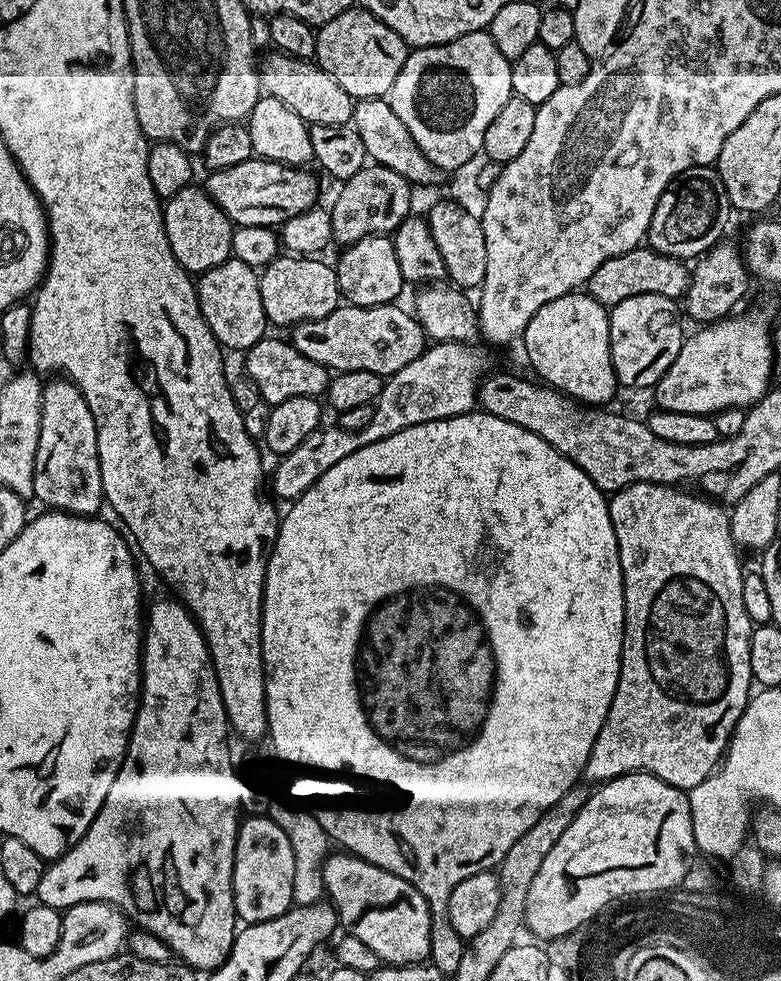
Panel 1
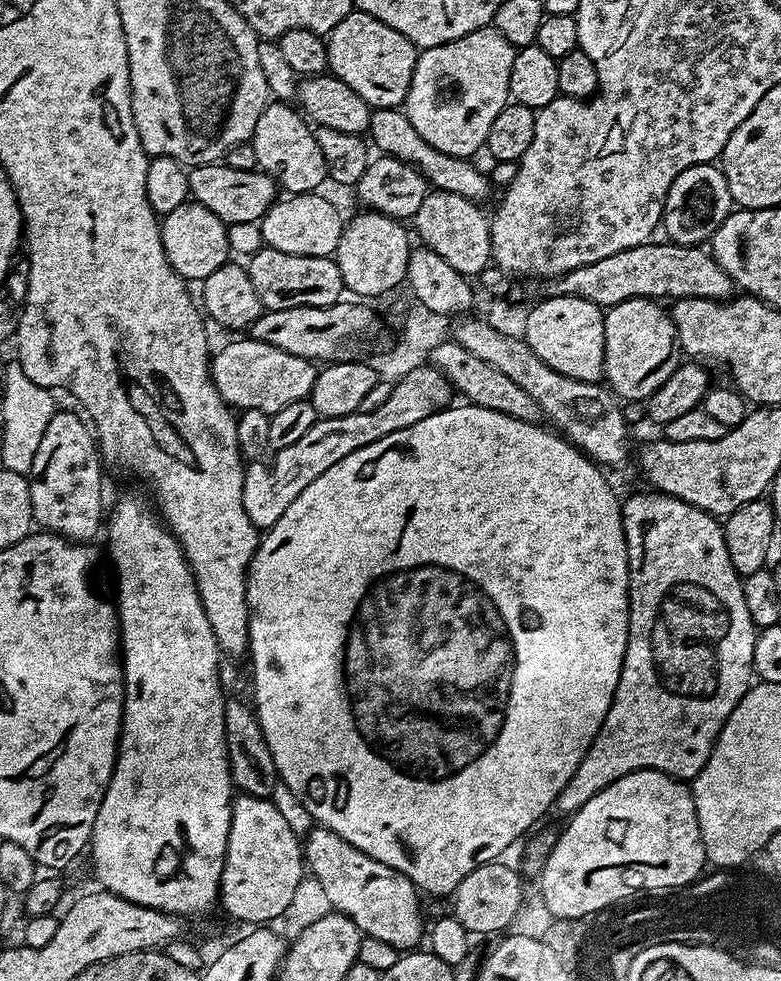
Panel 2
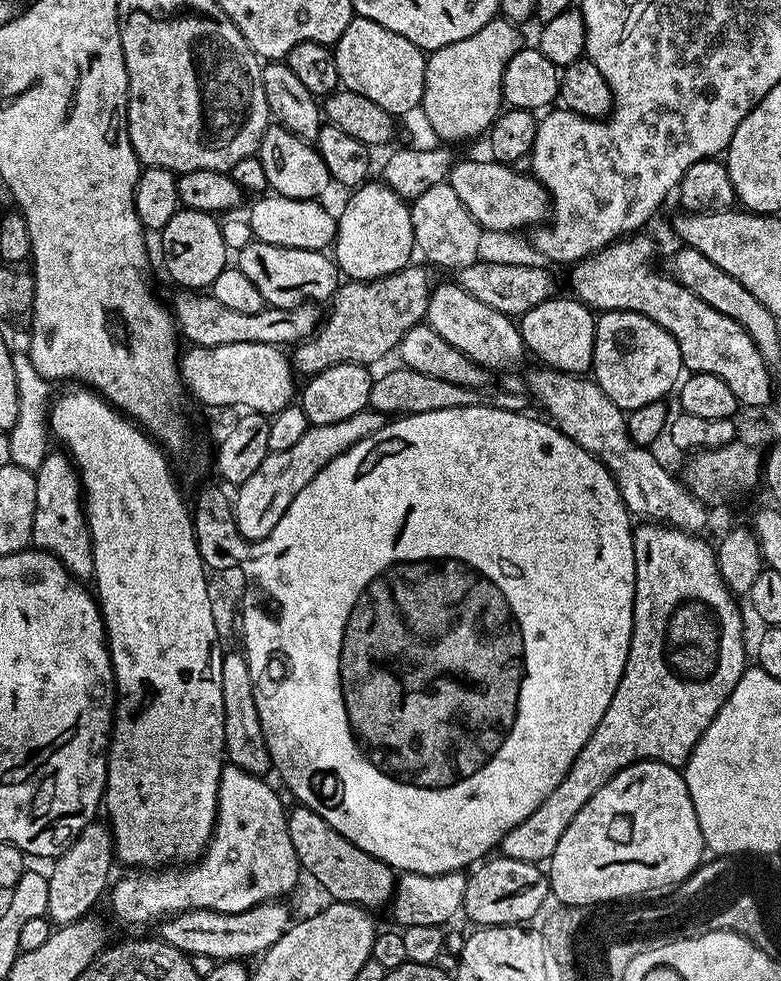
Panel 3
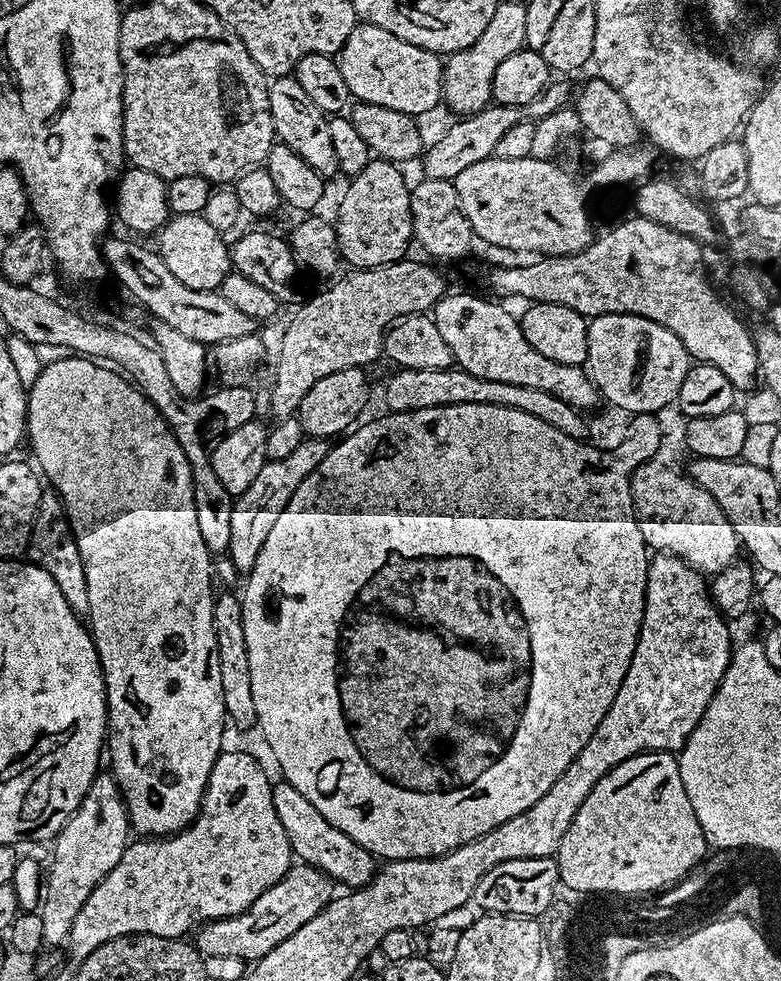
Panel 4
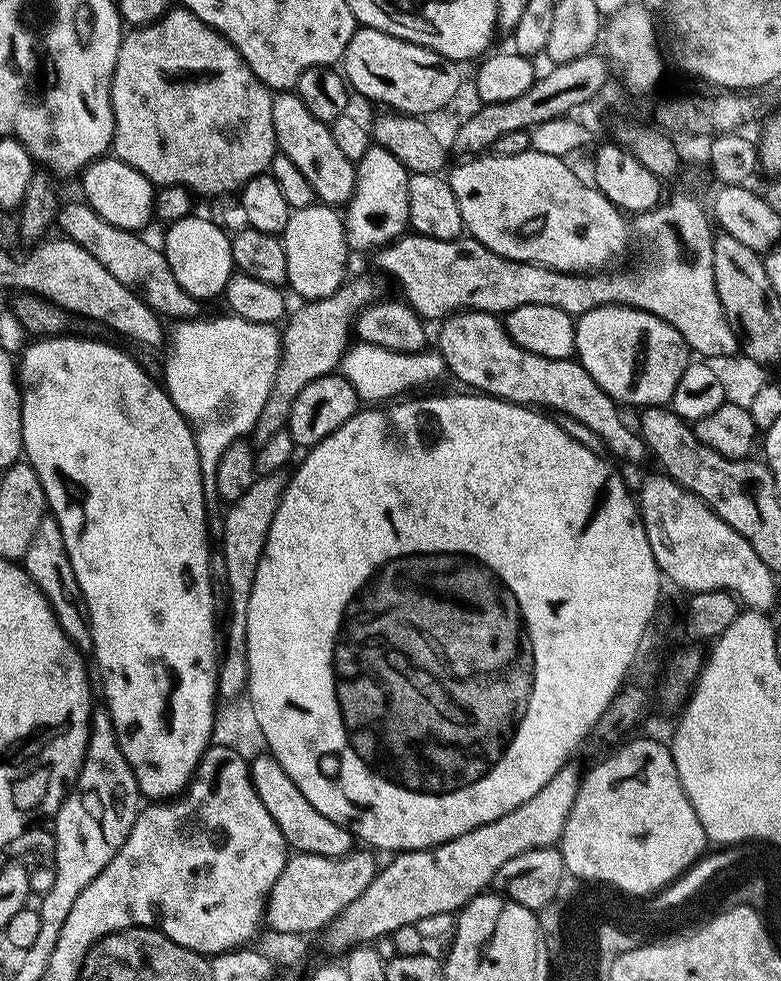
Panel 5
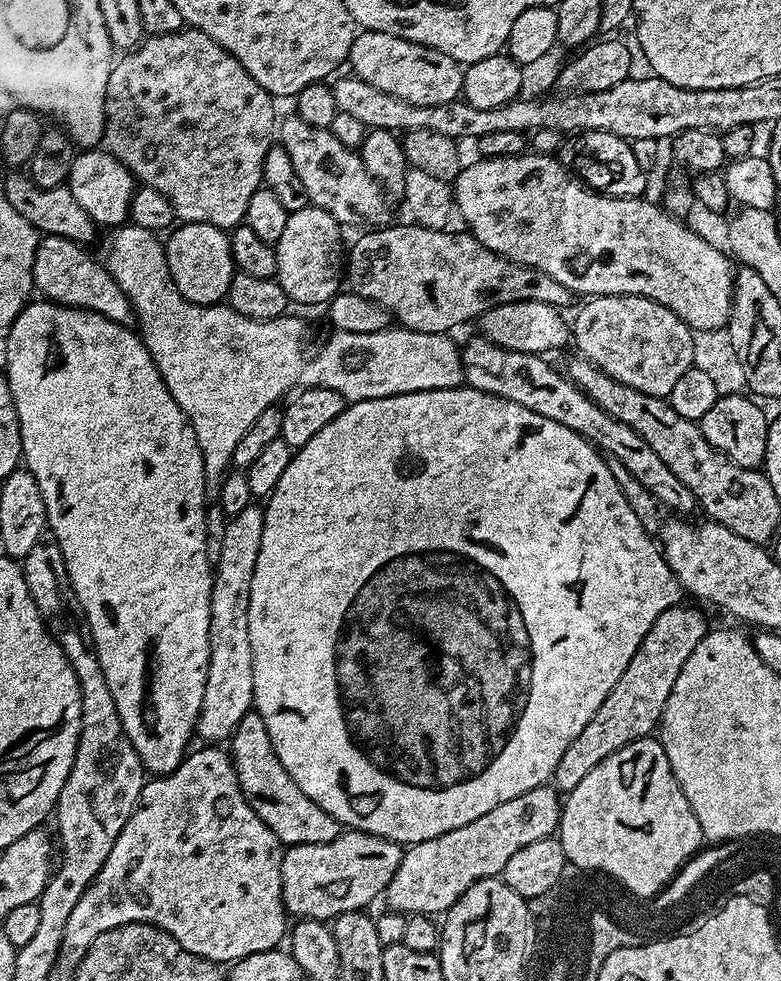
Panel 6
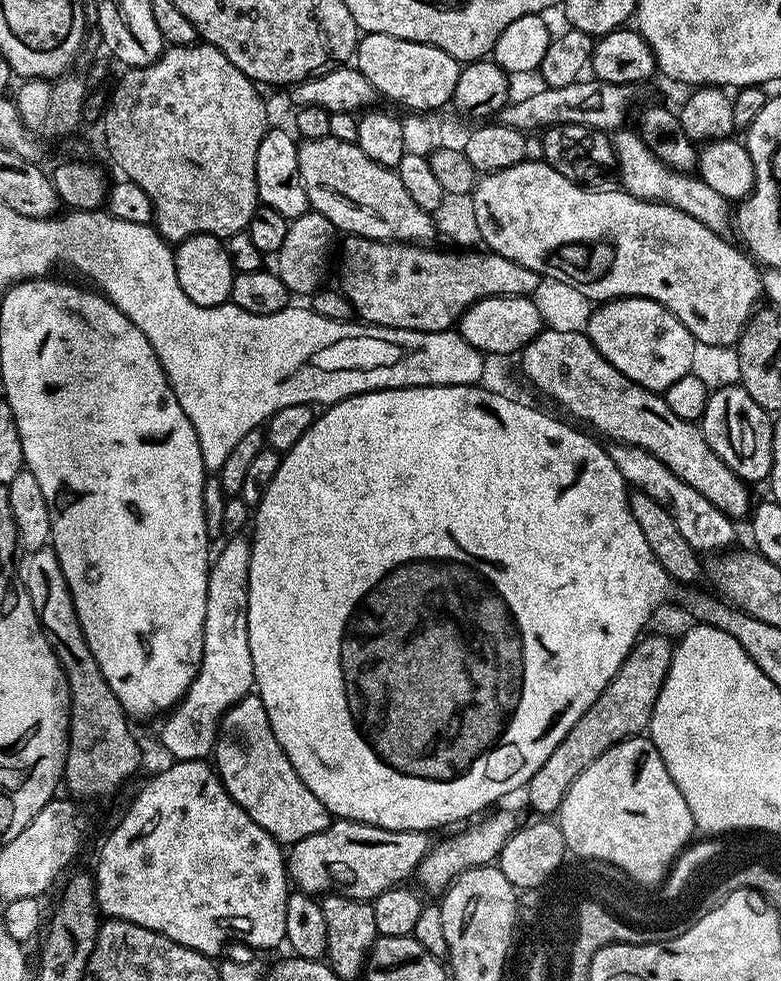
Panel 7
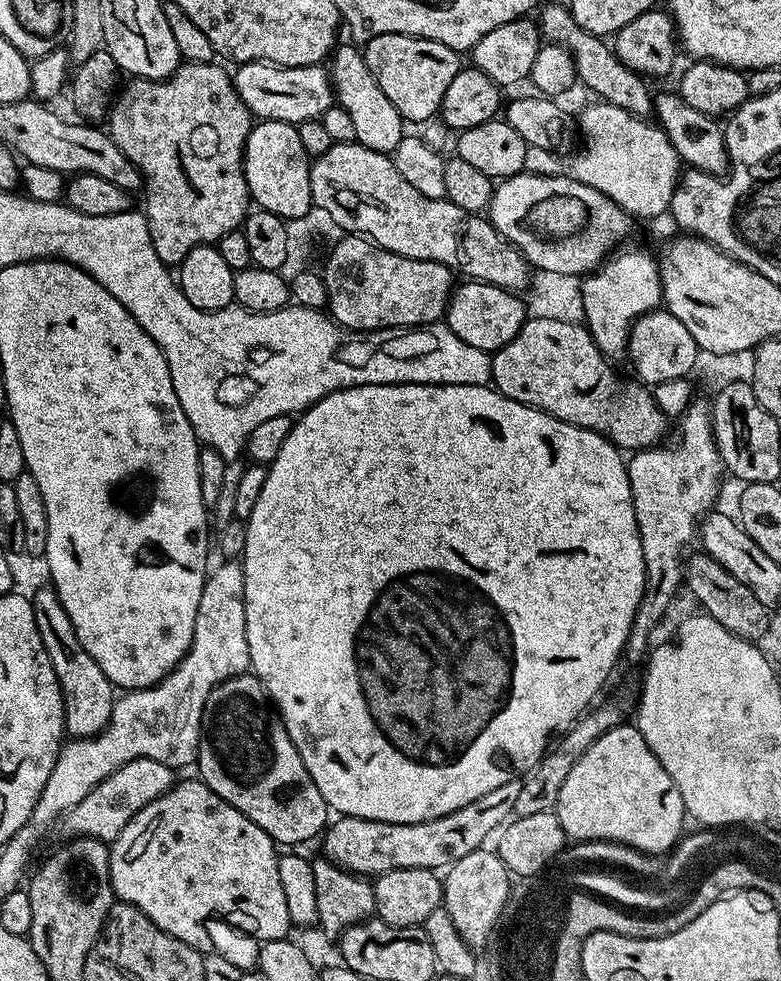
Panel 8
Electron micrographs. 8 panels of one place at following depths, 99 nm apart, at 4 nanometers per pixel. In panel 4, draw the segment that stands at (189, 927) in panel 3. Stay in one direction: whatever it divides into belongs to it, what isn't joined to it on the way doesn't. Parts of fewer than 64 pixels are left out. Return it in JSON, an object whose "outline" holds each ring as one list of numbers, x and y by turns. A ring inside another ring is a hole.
{"outline":[[297,863,270,890,258,894,245,912,227,916,221,920,210,920,201,924,194,932,194,943,200,955,242,958,246,962,261,960,278,942,286,942,294,930,306,926,314,914,322,911,334,899,333,881,324,872,311,868,309,864]]}

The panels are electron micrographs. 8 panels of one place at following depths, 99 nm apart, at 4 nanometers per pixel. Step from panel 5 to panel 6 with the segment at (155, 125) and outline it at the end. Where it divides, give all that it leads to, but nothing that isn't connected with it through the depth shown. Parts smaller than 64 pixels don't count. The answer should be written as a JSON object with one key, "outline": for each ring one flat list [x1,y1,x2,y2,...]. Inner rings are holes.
{"outline":[[185,27,179,32,161,36,149,35,143,42,125,51,121,56,124,57,121,60,119,57,110,70,110,82,106,82,103,147,114,158,118,158,118,162,125,164,143,187,158,190,158,194,166,194,166,198,174,206,177,221,185,224,218,226,225,230,243,225,246,206,250,206,250,198,254,198,254,194,262,186,266,154,274,147,274,141,278,136,278,115,276,116,276,108,272,105,275,104,273,96,262,90,262,86,258,86,258,82,254,82,250,74,246,74,238,58,222,50,222,46,214,42,214,38,202,34,197,28]]}

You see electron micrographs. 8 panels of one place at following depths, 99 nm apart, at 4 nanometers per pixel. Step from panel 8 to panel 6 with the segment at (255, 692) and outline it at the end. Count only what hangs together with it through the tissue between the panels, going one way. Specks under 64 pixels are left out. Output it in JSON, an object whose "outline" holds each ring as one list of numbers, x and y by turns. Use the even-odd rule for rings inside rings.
{"outline":[[256,711,247,712,242,722,238,722,230,737,231,744,230,755,238,774,238,786,254,814,258,814,258,818,262,818,262,822,266,822,266,826,274,830,281,845,317,844,330,842,340,836,342,825,330,814,326,814,322,806,306,798,306,794,302,794,302,786,298,786,298,782,290,778,286,766,278,762,270,734,266,734,266,722,262,722]]}

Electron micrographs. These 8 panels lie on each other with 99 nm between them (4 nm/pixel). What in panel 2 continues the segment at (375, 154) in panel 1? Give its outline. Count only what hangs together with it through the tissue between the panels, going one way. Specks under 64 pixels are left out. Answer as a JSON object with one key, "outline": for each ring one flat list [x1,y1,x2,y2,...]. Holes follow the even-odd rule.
{"outline":[[378,108,375,109,368,123,367,135,371,143,380,147,379,151,386,156,393,156,407,164,413,166,424,175,424,179,435,191,449,192,450,194,462,194,468,200,484,202,490,189,490,180,487,175,484,176,478,169,472,165,471,159,462,156,451,156,442,154,442,150,434,150,414,126,410,126,408,117,403,111,395,108]]}

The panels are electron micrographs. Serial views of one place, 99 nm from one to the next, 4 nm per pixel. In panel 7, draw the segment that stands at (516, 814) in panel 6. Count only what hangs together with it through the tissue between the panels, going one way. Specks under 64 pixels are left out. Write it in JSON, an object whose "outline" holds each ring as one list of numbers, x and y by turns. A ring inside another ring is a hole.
{"outline":[[495,812,488,814,493,816,485,815,469,823,465,827,469,827,465,832,460,832,457,836,442,841,441,844,433,843,429,847,426,858,422,858,414,873,415,879,420,879,420,884,426,891,443,893,466,870,482,868,499,861,502,846,506,846,506,842,516,833,518,821,512,812]]}

